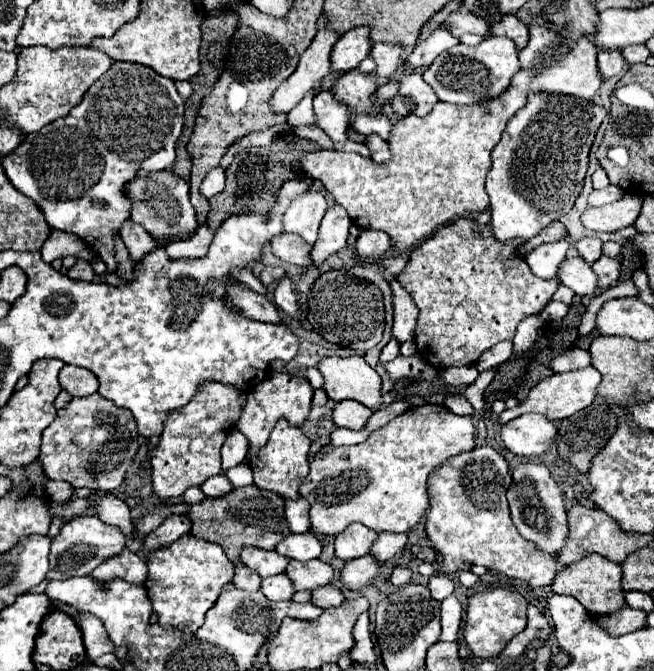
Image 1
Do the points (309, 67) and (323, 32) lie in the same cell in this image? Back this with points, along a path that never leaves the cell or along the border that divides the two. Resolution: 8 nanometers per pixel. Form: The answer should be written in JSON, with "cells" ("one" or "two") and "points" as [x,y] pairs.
{"cells":"one","points":[[317,50]]}

